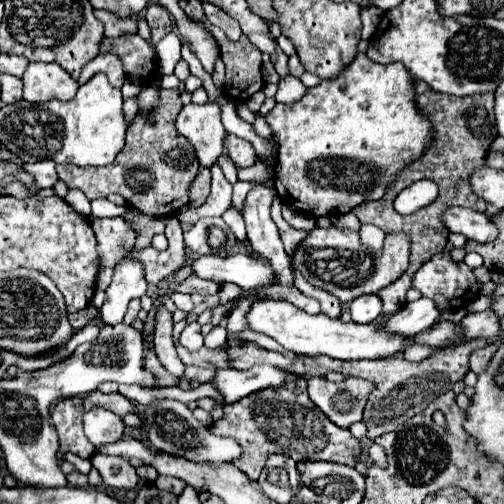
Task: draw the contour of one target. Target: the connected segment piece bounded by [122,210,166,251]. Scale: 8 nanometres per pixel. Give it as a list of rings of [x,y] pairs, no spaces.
[[[138,210],[125,213],[122,217],[130,221],[137,233],[137,239],[134,246],[134,250],[136,251],[150,246],[153,236],[164,233],[166,227],[166,218],[148,216],[142,214]]]

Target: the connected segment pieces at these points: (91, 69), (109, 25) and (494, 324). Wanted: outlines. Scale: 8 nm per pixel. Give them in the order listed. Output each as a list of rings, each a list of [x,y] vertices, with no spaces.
[[[104,52],[104,54],[98,54],[94,60],[90,60],[84,68],[82,68],[82,74],[80,74],[80,80],[78,84],[86,84],[96,72],[104,72],[108,74],[108,80],[112,82],[114,88],[122,88],[122,78],[126,78],[126,72],[122,70],[122,60],[112,54],[112,52]]]
[[[96,10],[96,18],[106,26],[106,36],[114,38],[114,36],[124,36],[124,34],[136,34],[138,32],[138,20],[128,18],[128,20],[120,20],[116,16],[112,16],[110,12],[104,10]]]
[[[484,310],[484,312],[468,314],[460,324],[466,328],[466,334],[460,340],[488,338],[488,336],[494,336],[496,330],[500,330],[500,318],[496,316],[494,310]]]

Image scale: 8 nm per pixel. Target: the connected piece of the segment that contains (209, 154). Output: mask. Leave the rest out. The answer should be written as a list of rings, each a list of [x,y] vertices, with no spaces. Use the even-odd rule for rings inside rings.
[[[188,104],[182,108],[176,120],[176,128],[182,136],[186,136],[194,148],[196,156],[200,160],[200,166],[212,166],[216,164],[218,156],[222,154],[224,136],[226,130],[220,122],[220,108],[218,104]]]

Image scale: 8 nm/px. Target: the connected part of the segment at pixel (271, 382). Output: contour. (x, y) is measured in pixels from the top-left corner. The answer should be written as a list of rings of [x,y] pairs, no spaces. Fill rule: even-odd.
[[[254,364],[248,370],[220,368],[212,382],[222,392],[226,404],[230,404],[264,388],[282,388],[288,380],[288,374],[288,368],[278,368],[272,364]]]

